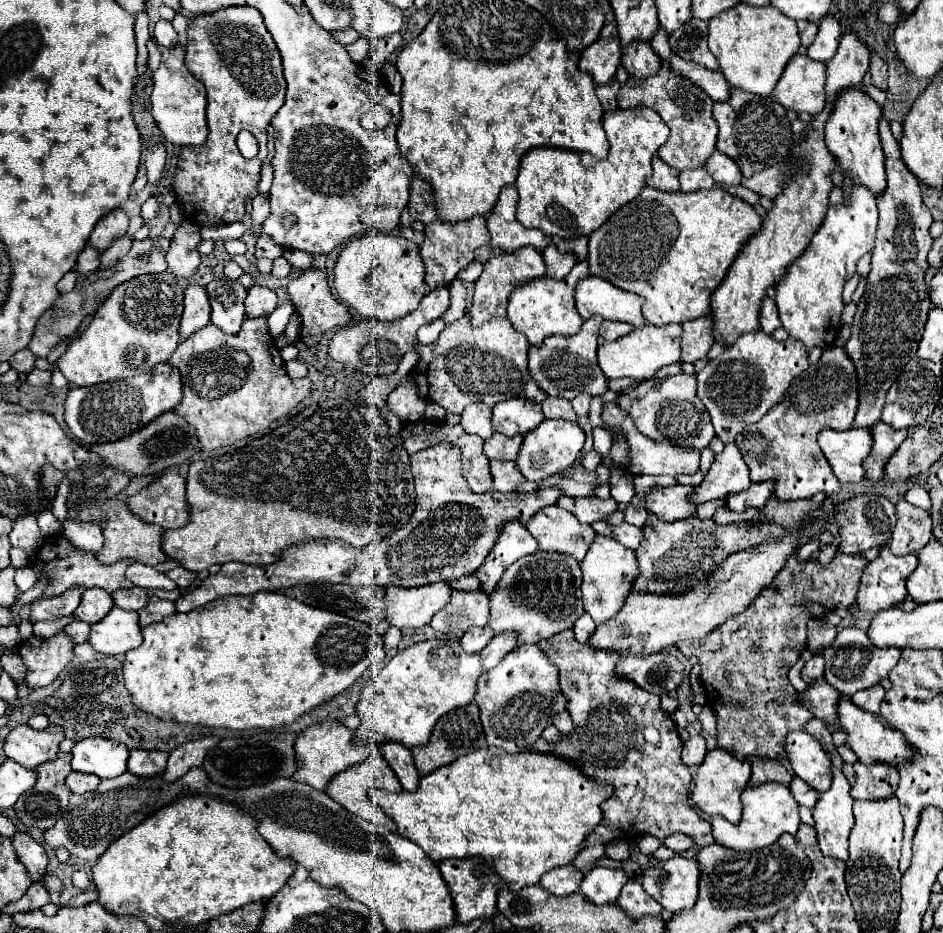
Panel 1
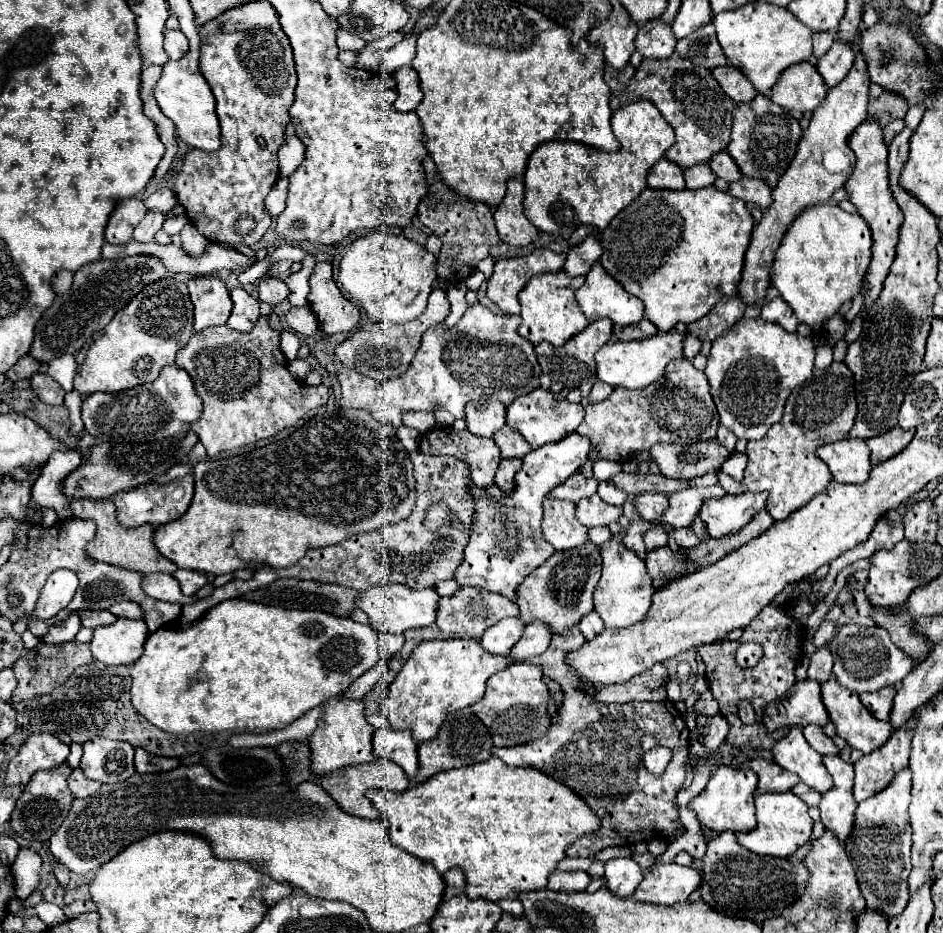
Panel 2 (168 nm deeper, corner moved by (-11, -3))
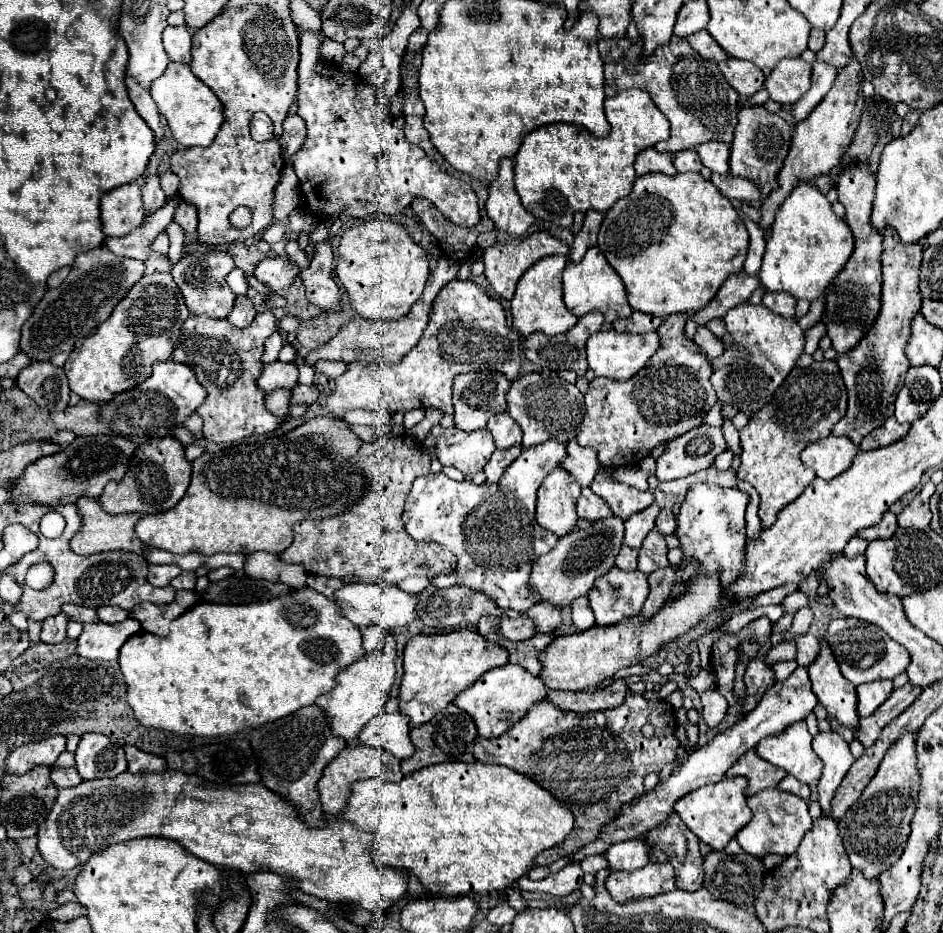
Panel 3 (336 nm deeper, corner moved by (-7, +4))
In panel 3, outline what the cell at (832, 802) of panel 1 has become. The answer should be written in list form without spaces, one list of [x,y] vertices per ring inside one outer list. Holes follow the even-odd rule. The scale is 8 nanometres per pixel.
[[[820,732],[812,740],[812,748],[824,762],[822,778],[818,780],[818,802],[822,806],[822,812],[830,814],[834,792],[838,790],[842,778],[852,766],[854,756],[848,750],[848,742],[836,732]]]

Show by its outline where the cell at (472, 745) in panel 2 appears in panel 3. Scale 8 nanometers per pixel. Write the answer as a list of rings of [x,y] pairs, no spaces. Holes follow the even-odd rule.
[[[448,704],[430,722],[414,728],[410,732],[410,738],[412,738],[416,752],[412,754],[412,758],[402,760],[404,774],[410,774],[426,766],[440,764],[440,762],[474,762],[474,740],[478,738],[478,730],[476,730],[474,720],[466,712],[462,712],[454,704]]]

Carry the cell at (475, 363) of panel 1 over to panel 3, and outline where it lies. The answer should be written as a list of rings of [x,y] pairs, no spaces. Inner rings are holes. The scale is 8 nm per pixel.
[[[452,280],[440,290],[422,338],[400,364],[348,364],[350,368],[334,380],[336,386],[326,404],[336,418],[344,418],[346,412],[356,408],[394,416],[424,406],[452,414],[454,406],[450,404],[450,396],[458,374],[490,368],[514,382],[520,378],[522,358],[520,334],[508,328],[504,308],[480,286],[472,284],[472,280]]]

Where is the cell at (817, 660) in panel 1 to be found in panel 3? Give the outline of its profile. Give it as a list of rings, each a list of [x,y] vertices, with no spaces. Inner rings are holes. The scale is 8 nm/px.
[[[802,634],[802,636],[796,638],[796,644],[798,644],[796,662],[800,666],[808,668],[816,660],[816,656],[820,652],[820,640],[816,636],[812,636],[812,634]]]

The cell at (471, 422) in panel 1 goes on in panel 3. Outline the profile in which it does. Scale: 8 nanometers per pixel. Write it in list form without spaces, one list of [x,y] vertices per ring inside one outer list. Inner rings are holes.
[[[472,372],[472,374],[460,374],[454,380],[452,388],[452,402],[454,402],[454,420],[460,430],[472,432],[486,428],[486,422],[490,416],[498,412],[506,412],[506,392],[510,388],[510,382],[500,372]]]

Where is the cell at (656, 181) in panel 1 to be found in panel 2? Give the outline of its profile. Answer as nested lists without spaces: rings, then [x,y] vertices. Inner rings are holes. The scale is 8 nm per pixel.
[[[660,159],[648,171],[648,187],[654,189],[684,189],[684,171],[668,159]]]

